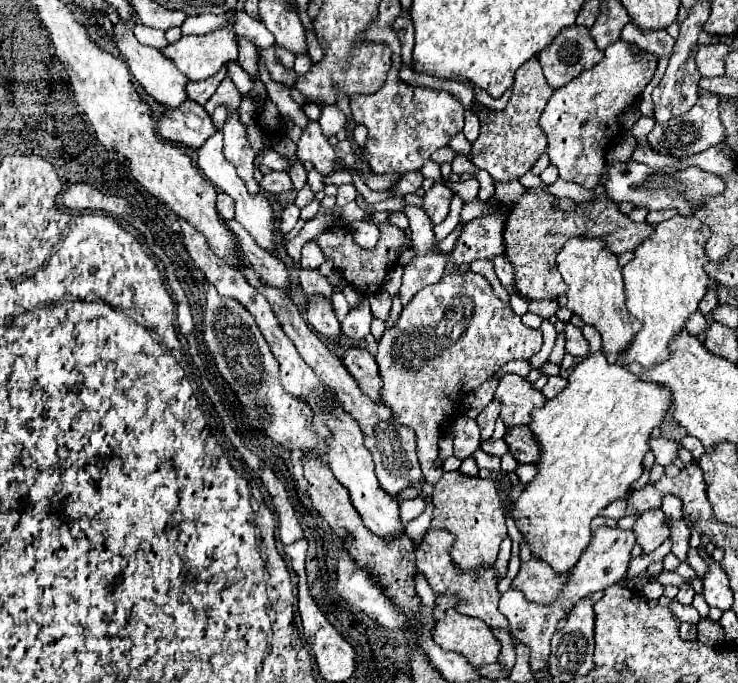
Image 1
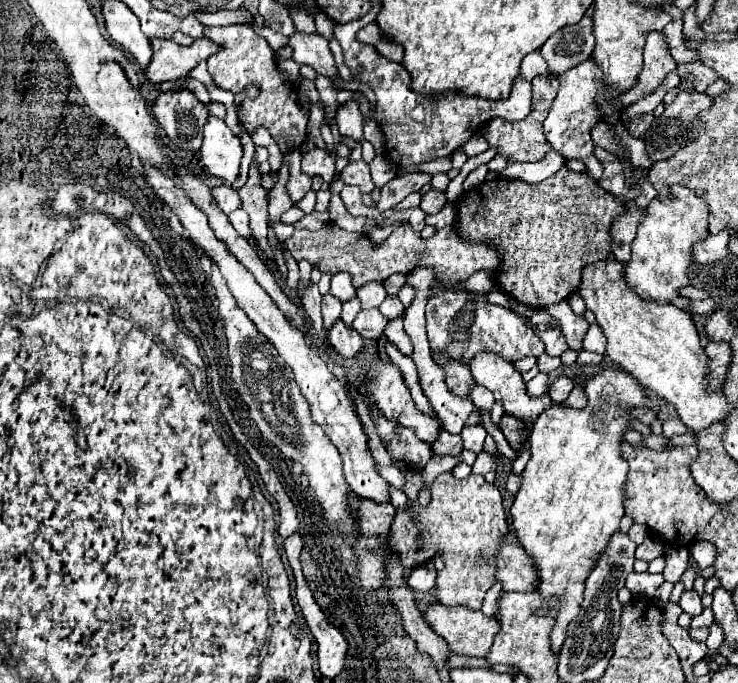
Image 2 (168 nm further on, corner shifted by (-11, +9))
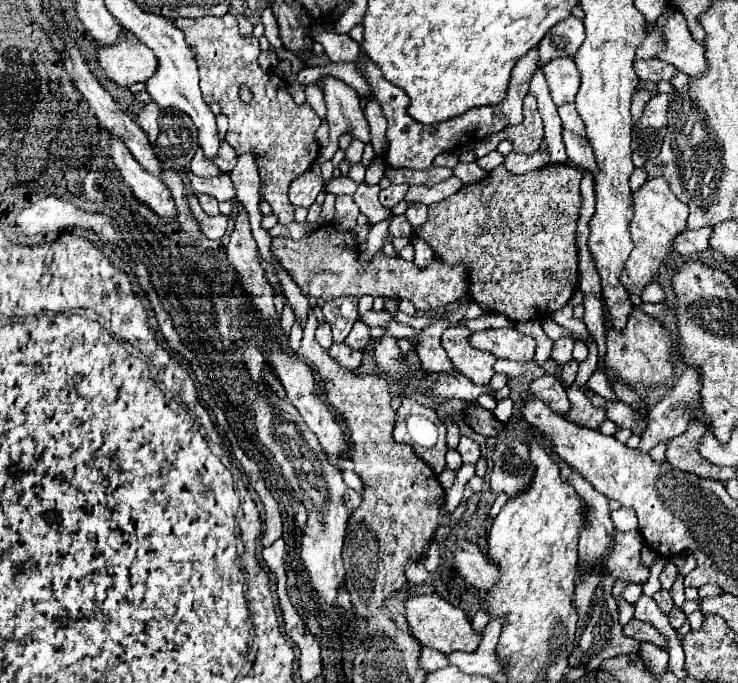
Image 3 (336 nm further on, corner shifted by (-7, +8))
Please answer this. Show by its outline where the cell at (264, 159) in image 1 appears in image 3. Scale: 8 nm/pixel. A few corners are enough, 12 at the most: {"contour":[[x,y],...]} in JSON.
{"contour":[[347,176],[327,184],[331,194],[355,194],[357,184]]}

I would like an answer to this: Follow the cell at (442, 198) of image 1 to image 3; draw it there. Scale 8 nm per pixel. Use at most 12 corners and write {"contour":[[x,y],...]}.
{"contour":[[409,204],[405,216],[413,228],[427,220],[425,204]]}

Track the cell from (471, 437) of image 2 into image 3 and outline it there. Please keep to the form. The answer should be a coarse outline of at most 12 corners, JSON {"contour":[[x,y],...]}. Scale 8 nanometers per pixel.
{"contour":[[461,438],[457,452],[463,464],[479,460],[477,442]]}

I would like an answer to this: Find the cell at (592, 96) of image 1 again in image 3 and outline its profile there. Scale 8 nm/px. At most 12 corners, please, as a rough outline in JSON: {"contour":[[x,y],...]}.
{"contour":[[573,58],[541,66],[551,100],[573,102],[579,70]]}

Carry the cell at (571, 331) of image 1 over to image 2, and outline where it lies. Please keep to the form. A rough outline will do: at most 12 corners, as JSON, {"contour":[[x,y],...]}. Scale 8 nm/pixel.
{"contour":[[566,300],[545,307],[559,319],[569,349],[581,351],[589,323]]}

